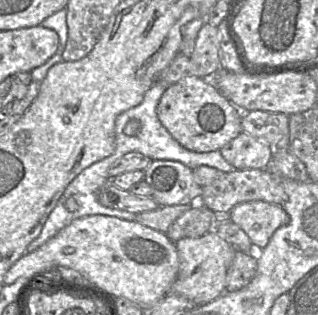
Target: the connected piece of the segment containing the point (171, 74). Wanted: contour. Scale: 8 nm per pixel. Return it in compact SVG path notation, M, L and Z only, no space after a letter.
M204 23L191 56L179 53L161 73L159 83L170 86L188 76L207 77L221 68L221 33L218 27Z

